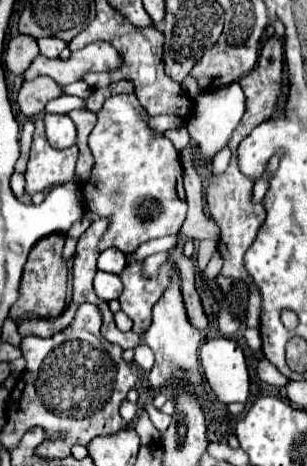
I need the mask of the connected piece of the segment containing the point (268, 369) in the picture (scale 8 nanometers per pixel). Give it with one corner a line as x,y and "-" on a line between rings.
265,358
265,360
261,360
259,362
259,366
257,366
257,372
259,372
259,378
263,380
263,382
267,382
267,384
271,384
271,386
285,386
289,380

